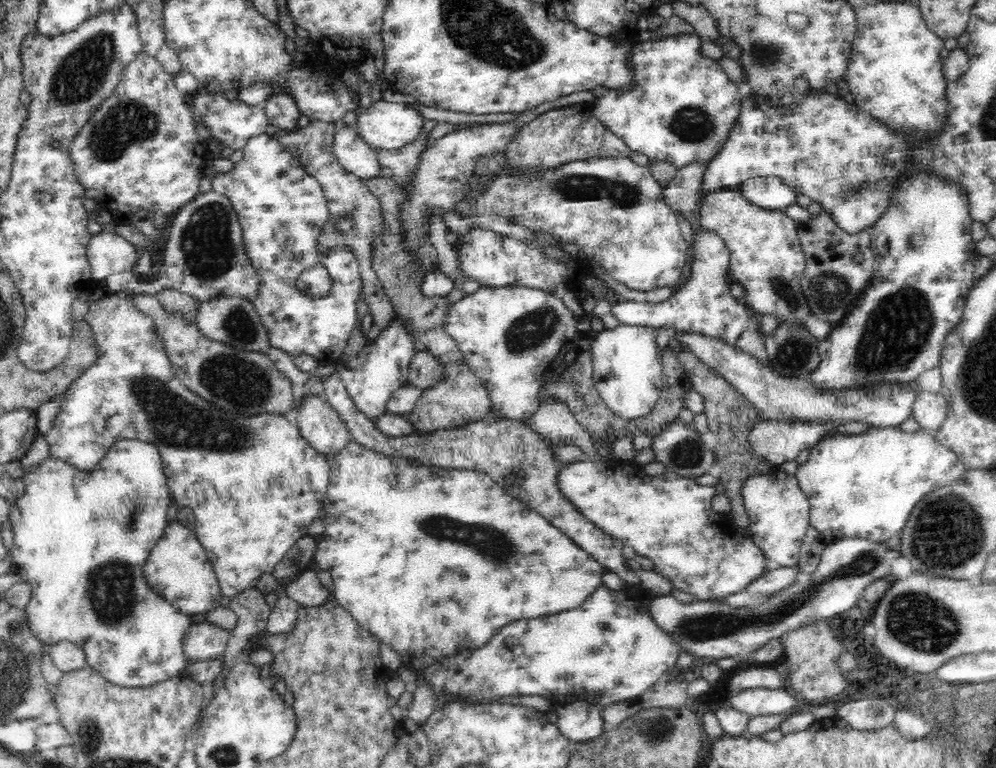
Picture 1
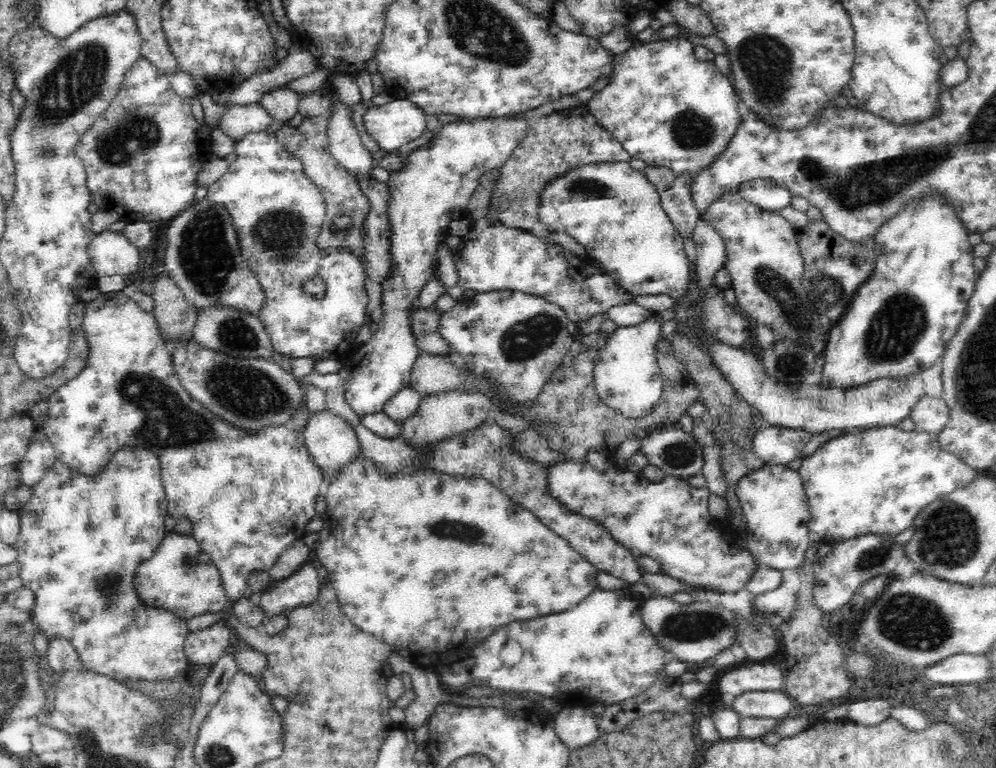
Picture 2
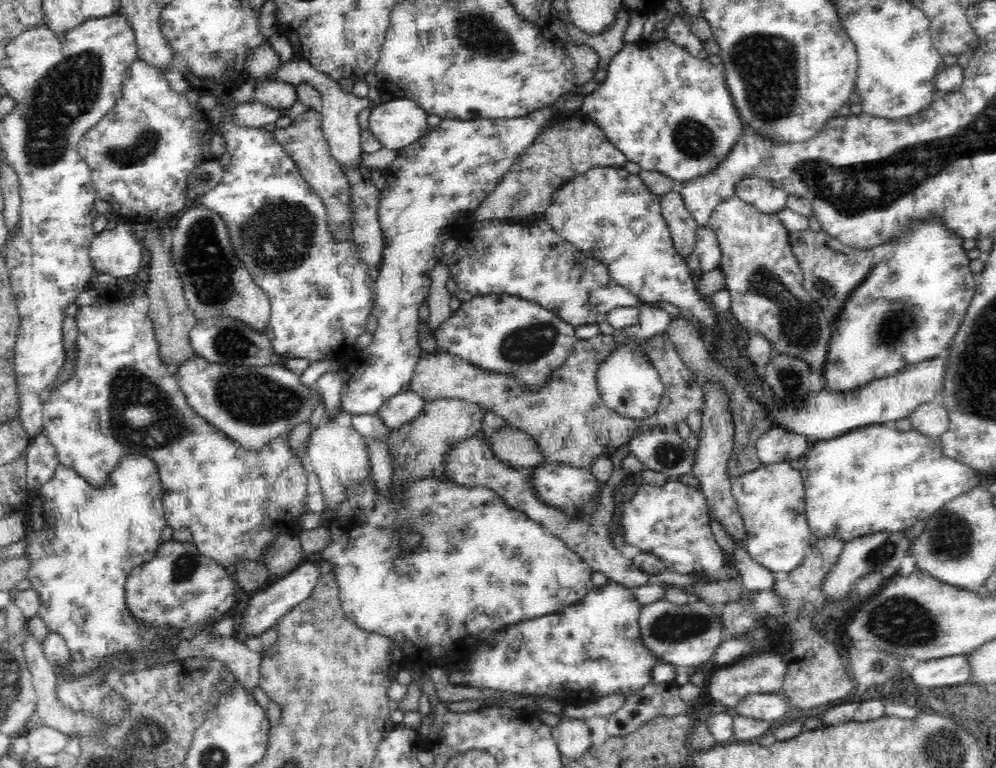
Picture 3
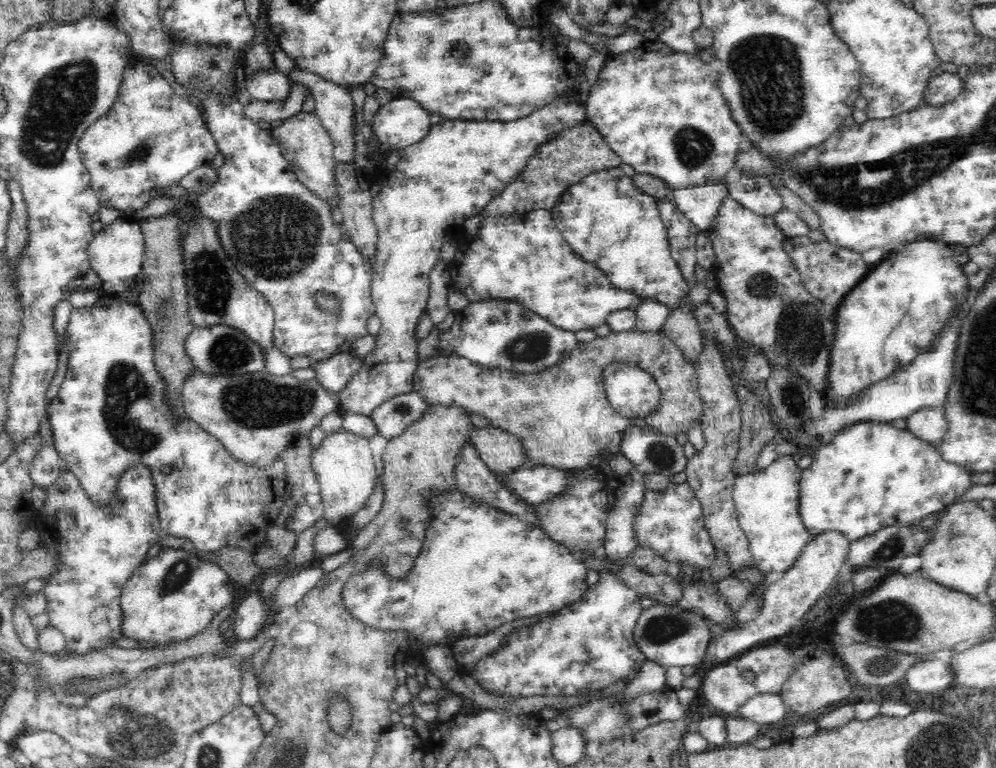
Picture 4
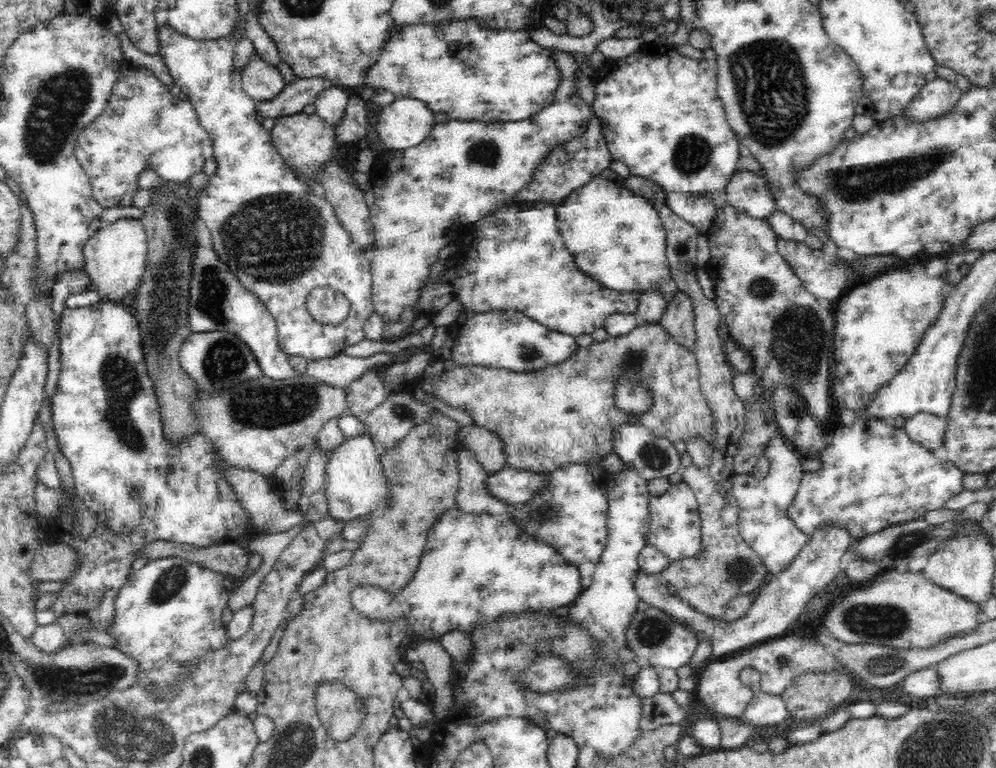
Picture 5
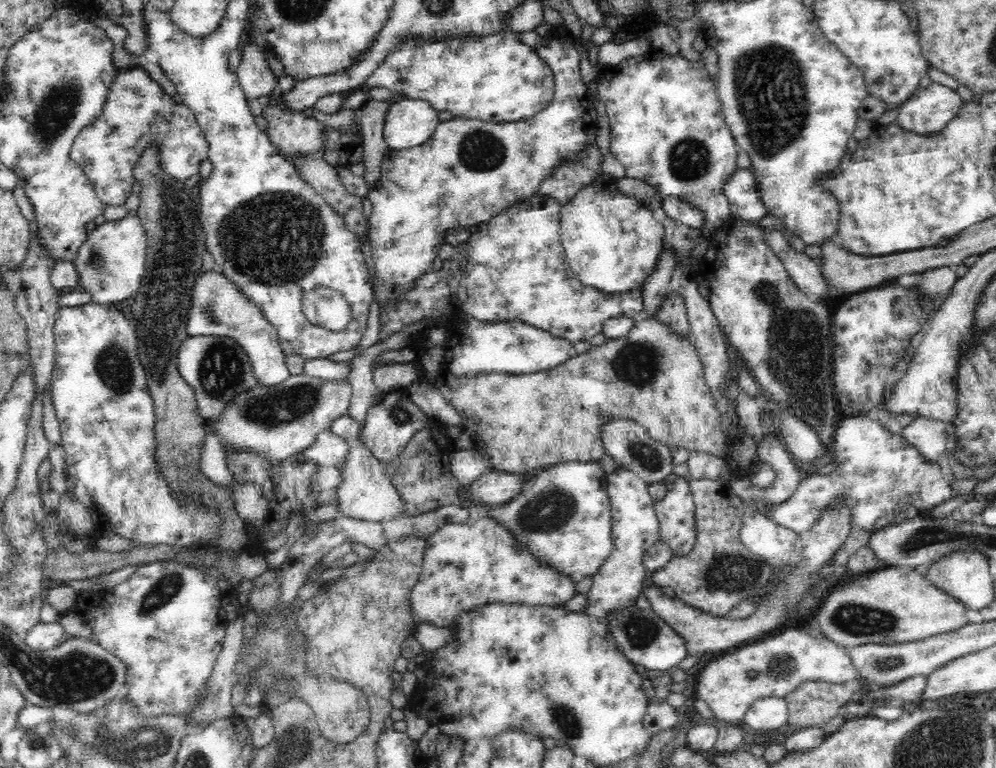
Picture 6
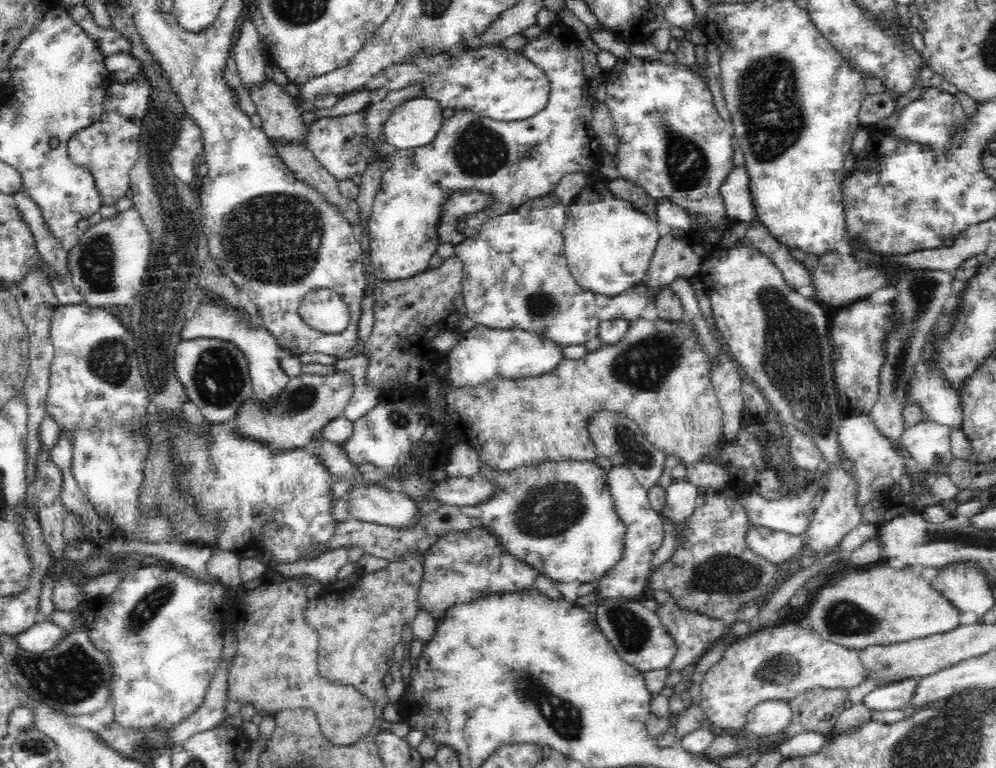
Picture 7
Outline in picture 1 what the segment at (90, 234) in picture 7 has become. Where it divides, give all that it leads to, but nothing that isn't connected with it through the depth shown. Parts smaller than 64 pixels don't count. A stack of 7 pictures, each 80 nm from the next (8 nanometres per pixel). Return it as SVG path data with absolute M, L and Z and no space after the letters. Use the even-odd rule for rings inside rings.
M111 230L91 235L87 244L87 259L93 281L132 271L138 257L138 247Z

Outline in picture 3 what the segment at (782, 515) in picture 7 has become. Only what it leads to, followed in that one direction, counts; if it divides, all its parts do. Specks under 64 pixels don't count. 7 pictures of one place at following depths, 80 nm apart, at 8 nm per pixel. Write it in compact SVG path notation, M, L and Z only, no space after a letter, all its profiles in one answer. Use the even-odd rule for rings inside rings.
M893 425L861 426L840 436L817 441L800 470L805 488L805 509L812 541L825 536L850 542L880 531L906 531L936 512L954 496L980 483L980 473L962 461L944 456L938 436L924 436L917 430L898 431Z

